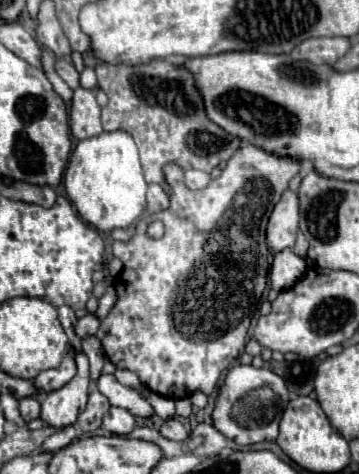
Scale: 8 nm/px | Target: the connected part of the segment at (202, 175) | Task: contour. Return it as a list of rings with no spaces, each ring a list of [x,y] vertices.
[[[188,170],[186,176],[184,176],[184,180],[186,180],[186,186],[188,186],[188,188],[198,190],[198,188],[208,186],[212,178],[210,178],[210,174],[204,172],[204,170]]]

